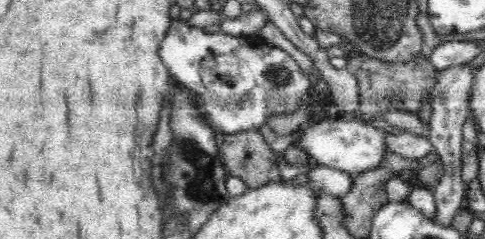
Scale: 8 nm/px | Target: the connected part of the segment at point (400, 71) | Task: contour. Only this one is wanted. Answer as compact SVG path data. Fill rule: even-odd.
M423 54L418 55L412 63L398 63L389 65L376 59L360 57L362 61L354 61L352 73L356 76L359 85L360 103L368 101L368 107L360 109L358 114L362 120L379 116L384 119L386 109L404 112L417 112L424 104L432 104L432 89L438 84L439 71L432 67L430 60Z

